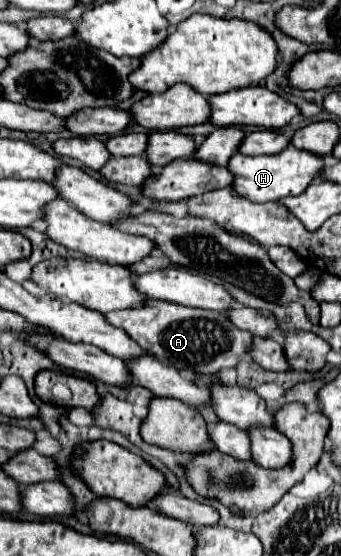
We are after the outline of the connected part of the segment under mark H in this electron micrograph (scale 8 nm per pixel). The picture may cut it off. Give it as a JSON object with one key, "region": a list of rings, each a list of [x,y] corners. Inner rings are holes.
{"region":[[[288,146],[284,152],[274,156],[246,156],[238,152],[228,164],[228,170],[234,174],[234,190],[252,202],[270,202],[286,196],[298,196],[310,186],[314,178],[320,176],[322,168],[324,156],[316,156],[314,152],[306,150],[302,152],[294,146]]]}

